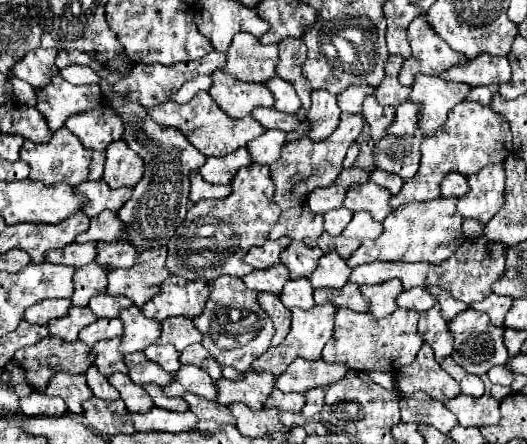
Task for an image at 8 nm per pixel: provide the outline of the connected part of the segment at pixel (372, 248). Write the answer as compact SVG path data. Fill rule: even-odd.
M435 198L429 202L415 202L415 204L405 204L403 208L393 210L385 218L385 232L377 240L367 240L363 242L355 254L347 260L351 268L359 264L369 264L375 260L391 260L391 262L431 262L431 264L441 264L453 252L463 244L465 234L461 230L463 218L455 210L457 200L455 198Z

